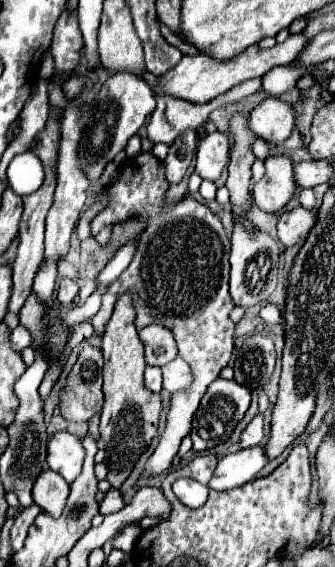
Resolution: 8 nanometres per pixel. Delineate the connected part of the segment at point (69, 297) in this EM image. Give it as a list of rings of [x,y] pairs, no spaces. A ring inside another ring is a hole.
[[[60,279],[60,283],[58,283],[58,301],[62,305],[70,305],[76,295],[78,295],[76,281],[72,281],[72,279]]]

